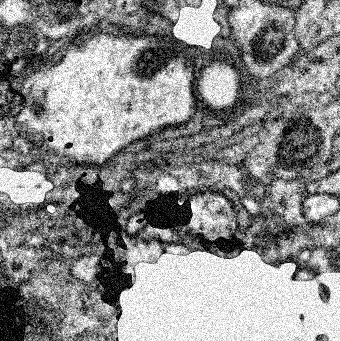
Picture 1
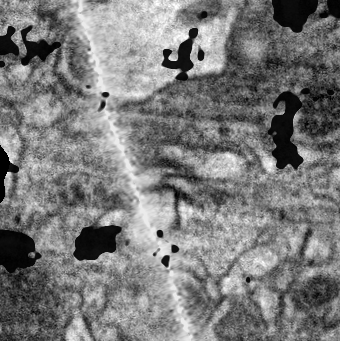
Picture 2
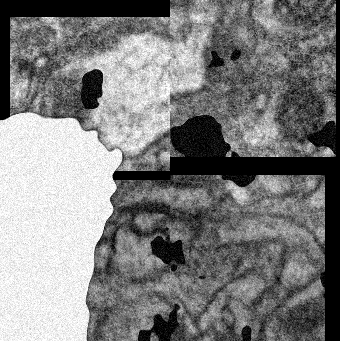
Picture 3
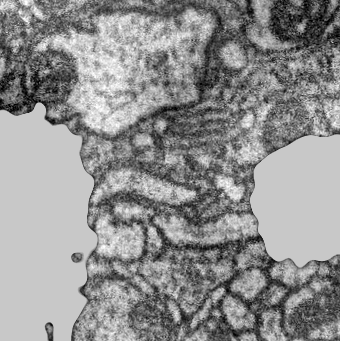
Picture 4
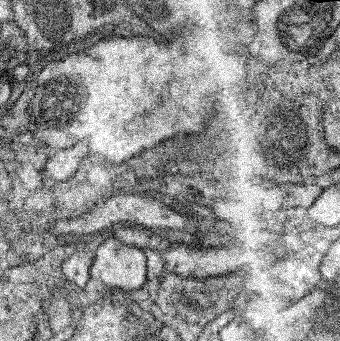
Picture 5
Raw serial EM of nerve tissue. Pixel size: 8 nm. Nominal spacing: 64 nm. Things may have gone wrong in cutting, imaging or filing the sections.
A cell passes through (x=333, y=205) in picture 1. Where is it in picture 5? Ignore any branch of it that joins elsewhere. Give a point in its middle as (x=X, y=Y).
(x=333, y=207)

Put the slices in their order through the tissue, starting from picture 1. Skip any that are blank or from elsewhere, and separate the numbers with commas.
1, 2, 3, 4, 5

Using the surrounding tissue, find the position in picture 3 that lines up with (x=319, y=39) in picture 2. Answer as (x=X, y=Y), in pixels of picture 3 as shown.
(x=293, y=51)

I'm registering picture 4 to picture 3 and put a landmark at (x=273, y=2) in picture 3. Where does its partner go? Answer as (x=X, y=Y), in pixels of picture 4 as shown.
(x=265, y=21)

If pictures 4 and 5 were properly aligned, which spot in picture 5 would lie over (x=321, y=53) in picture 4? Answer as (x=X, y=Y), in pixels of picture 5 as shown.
(x=322, y=67)

